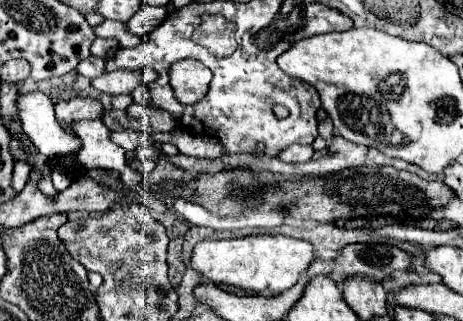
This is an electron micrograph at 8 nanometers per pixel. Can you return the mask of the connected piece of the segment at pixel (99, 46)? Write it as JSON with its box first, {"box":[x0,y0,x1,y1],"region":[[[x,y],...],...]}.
{"box":[91,38,119,58],"region":[[[97,38],[91,46],[91,54],[95,56],[101,56],[101,58],[109,58],[111,52],[115,52],[119,48],[119,44],[115,40],[103,40],[103,38]]]}

